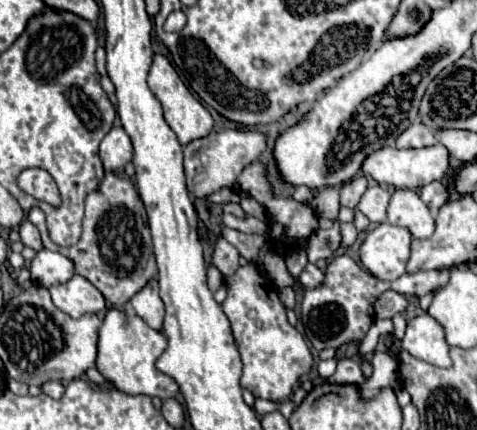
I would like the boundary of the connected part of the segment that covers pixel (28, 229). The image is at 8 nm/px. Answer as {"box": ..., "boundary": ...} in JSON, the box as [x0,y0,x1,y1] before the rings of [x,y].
{"box":[18,221,42,251],"boundary":[[[22,221],[18,231],[20,231],[20,241],[24,243],[24,247],[32,247],[34,251],[40,251],[42,249],[40,233],[38,233],[38,229],[30,221]]]}

